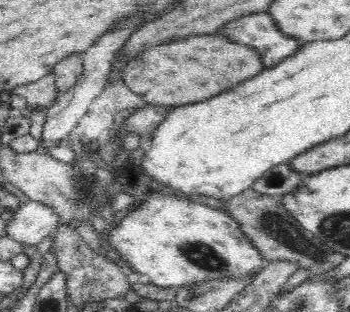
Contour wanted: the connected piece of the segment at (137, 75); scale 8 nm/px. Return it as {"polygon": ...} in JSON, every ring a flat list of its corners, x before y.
{"polygon":[[199,35,143,51,127,63,122,81,150,105,184,106,219,95,259,71,263,71,263,61,255,49,231,43,227,37]]}

